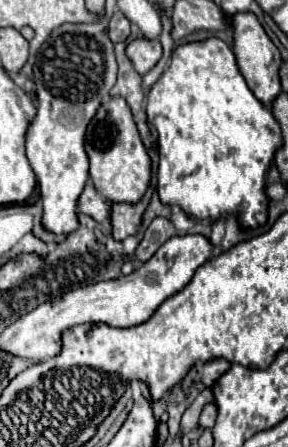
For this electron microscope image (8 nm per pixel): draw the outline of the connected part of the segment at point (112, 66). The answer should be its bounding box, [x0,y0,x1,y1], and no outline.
[26,16,118,234]

